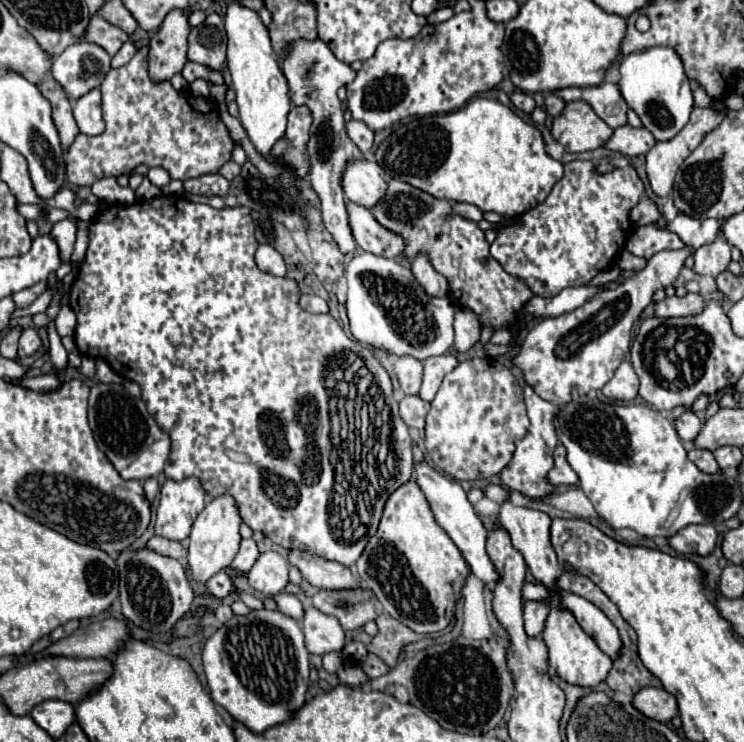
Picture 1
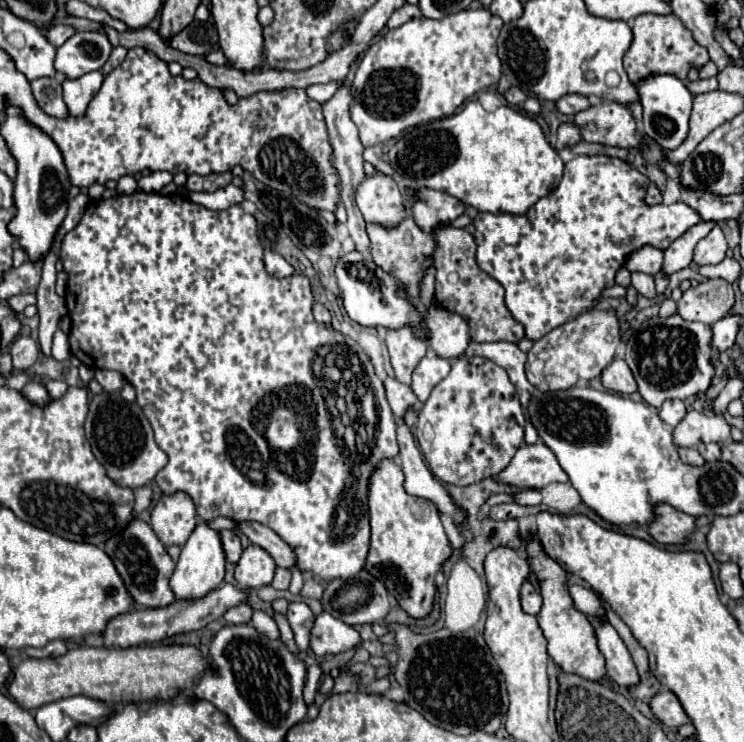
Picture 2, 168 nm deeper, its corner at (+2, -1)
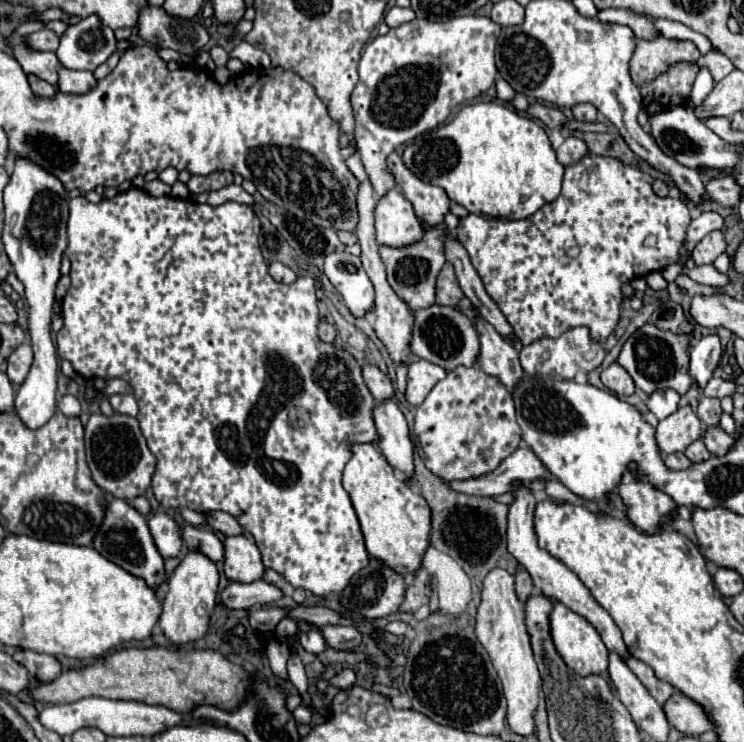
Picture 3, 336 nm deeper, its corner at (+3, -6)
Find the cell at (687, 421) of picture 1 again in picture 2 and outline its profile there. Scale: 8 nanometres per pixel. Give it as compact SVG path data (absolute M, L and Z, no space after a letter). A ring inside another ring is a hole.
M672 399L672 401L666 401L658 413L660 413L662 421L674 429L686 417L688 411L686 411L686 405L680 399Z

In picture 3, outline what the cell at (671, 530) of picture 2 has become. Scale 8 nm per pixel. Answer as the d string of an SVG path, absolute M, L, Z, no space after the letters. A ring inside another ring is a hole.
M635 462L627 466L623 472L623 478L617 486L617 492L621 494L629 520L643 532L655 532L659 524L667 518L671 518L671 510L677 506L667 494L661 490L655 490L645 480L639 480L641 472L637 470Z

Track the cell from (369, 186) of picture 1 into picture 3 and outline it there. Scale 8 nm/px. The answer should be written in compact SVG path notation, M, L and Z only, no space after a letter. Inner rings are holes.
M397 190L387 192L379 198L375 208L375 228L377 228L377 242L403 248L419 242L423 238L423 222L415 216L411 202Z

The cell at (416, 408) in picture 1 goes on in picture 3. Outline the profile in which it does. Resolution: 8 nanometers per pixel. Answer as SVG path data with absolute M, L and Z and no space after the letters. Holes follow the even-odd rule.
M363 362L361 368L363 368L363 380L365 380L369 392L373 394L373 398L377 402L387 400L387 398L393 398L395 390L393 390L393 384L391 384L391 380L389 380L387 374L383 374L377 366L367 364L367 362Z

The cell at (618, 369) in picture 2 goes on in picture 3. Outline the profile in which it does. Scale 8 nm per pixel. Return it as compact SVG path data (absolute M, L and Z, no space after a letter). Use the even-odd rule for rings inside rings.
M617 362L611 364L609 368L605 368L601 372L601 382L613 390L615 394L619 396L629 396L635 392L635 384L633 384L633 378L627 374L625 368L621 368Z

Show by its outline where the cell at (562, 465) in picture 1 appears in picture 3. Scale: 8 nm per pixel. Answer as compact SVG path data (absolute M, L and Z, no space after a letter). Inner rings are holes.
M517 448L511 456L507 456L495 470L471 478L471 480L455 480L447 482L455 492L467 492L473 496L497 496L503 492L511 492L515 480L533 482L545 474L543 462L529 448Z

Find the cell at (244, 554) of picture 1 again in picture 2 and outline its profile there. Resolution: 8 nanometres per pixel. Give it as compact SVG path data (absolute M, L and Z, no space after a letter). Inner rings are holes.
M220 531L220 535L222 535L222 545L224 545L226 559L236 565L236 561L240 561L240 553L244 551L244 547L240 543L240 537L234 531Z

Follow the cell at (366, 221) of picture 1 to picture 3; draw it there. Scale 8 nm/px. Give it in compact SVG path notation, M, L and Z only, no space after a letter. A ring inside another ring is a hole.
M445 224L439 228L429 228L429 230L425 230L423 240L419 240L417 244L407 246L407 248L391 248L391 246L379 248L379 254L387 266L387 280L389 280L391 288L395 290L395 294L399 298L403 298L403 302L407 302L407 306L411 306L411 310L427 308L435 302L435 280L437 280L439 270L445 264L443 230L445 230Z

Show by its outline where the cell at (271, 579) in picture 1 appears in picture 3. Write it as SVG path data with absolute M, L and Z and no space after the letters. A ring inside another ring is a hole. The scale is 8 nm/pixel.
M245 534L227 536L223 540L223 550L225 550L223 572L229 580L235 580L235 582L261 580L265 568L261 562L259 548L249 536Z

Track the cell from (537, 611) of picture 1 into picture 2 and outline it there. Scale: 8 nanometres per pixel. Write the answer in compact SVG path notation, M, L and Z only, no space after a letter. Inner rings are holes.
M524 581L522 585L522 609L528 615L538 615L542 609L542 597L528 581Z

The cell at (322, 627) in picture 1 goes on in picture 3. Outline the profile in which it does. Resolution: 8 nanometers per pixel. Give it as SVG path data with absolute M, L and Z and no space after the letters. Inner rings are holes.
M325 626L323 638L325 638L327 646L331 646L335 650L353 650L363 640L361 632L353 626Z

